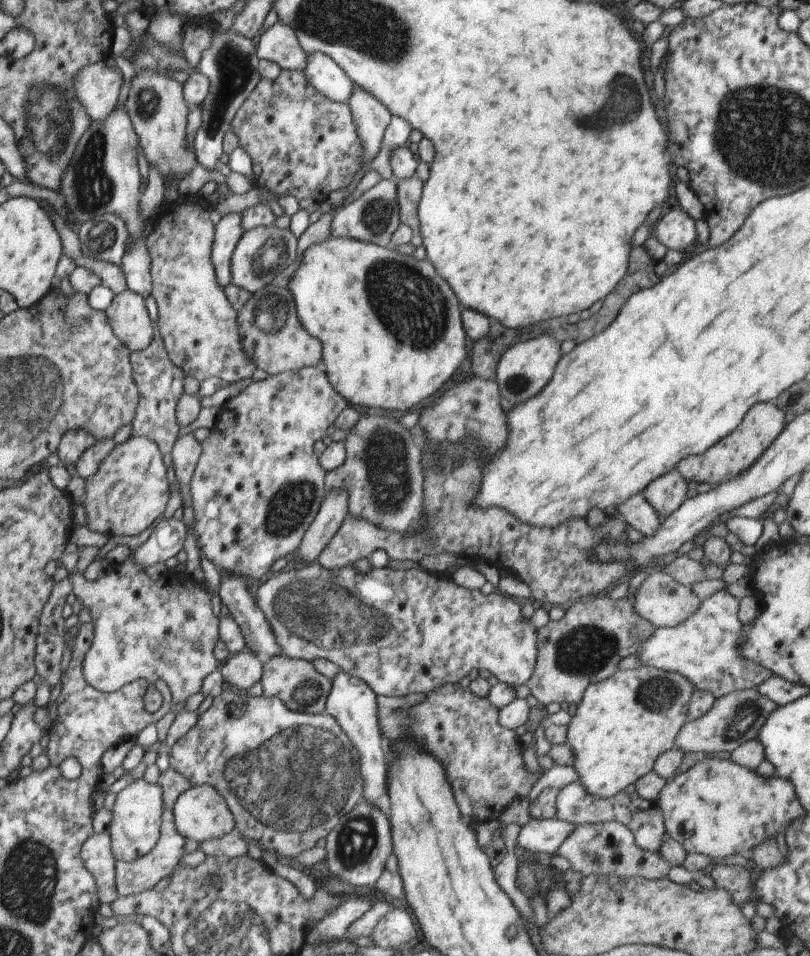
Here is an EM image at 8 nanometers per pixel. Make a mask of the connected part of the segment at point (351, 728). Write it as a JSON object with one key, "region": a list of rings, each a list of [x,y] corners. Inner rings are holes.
{"region":[[[340,672],[332,679],[332,688],[328,696],[325,713],[337,720],[338,725],[346,732],[351,744],[354,744],[356,762],[362,780],[364,780],[363,800],[368,800],[378,808],[378,800],[386,794],[386,778],[388,778],[388,744],[384,743],[380,722],[378,722],[379,708],[376,704],[377,695],[370,686],[358,678]],[[386,746],[386,750],[384,750]]]}

